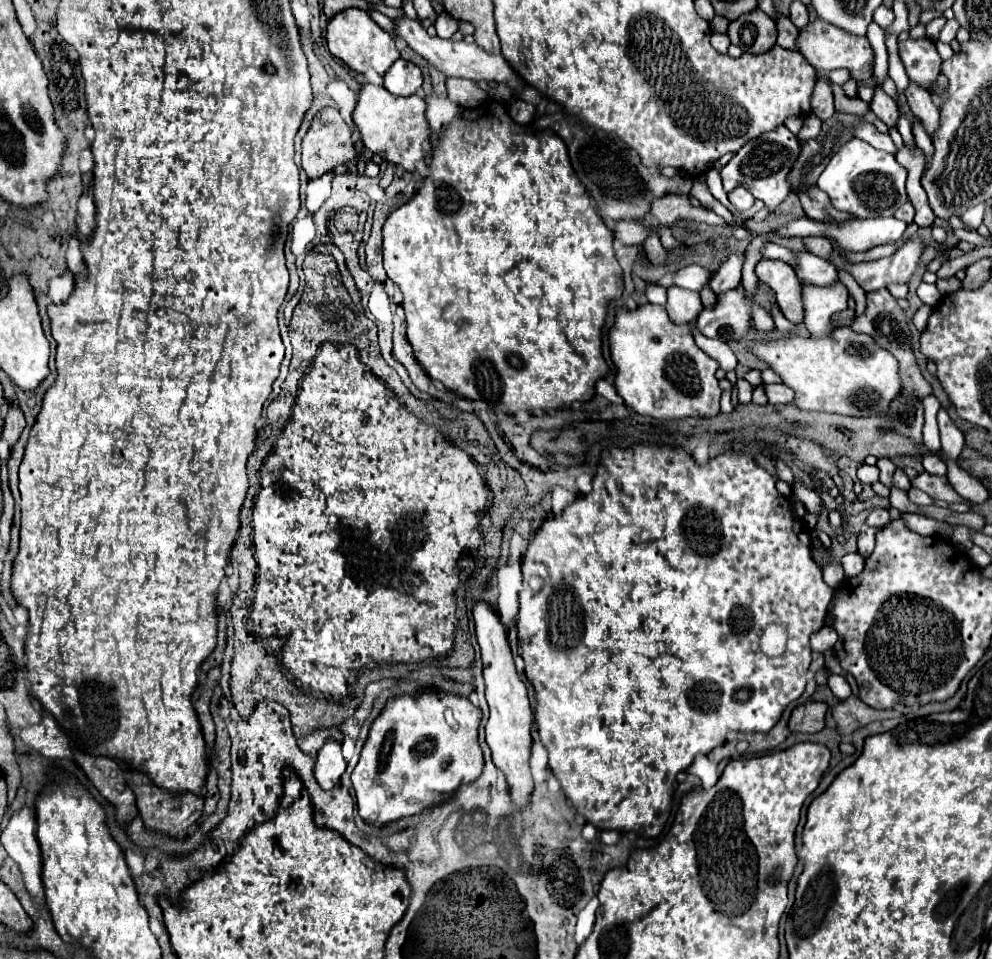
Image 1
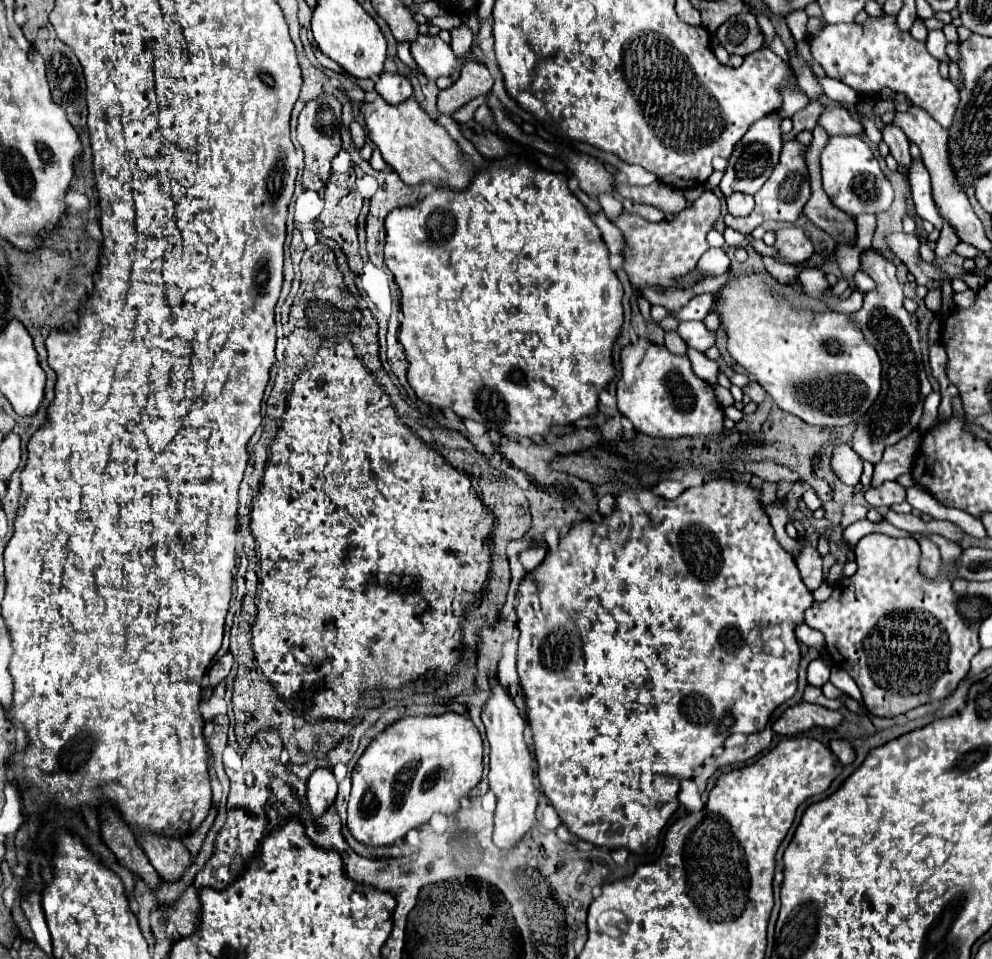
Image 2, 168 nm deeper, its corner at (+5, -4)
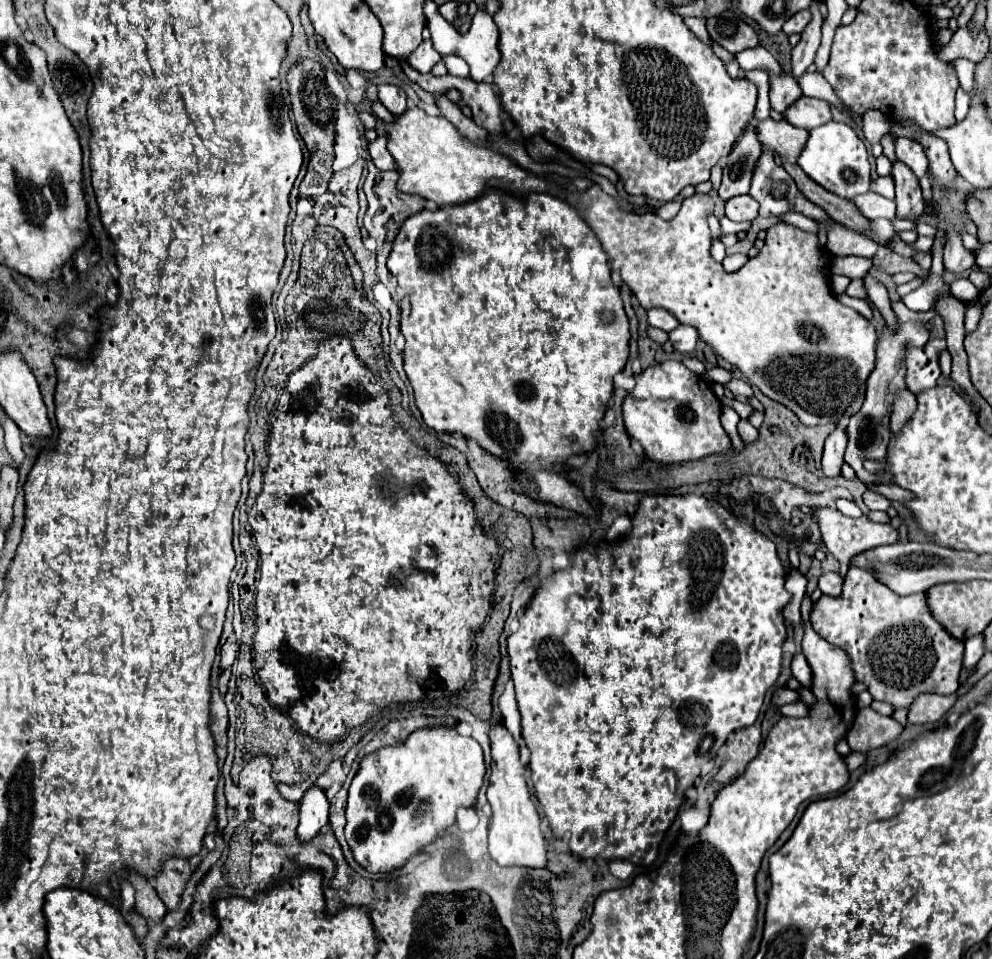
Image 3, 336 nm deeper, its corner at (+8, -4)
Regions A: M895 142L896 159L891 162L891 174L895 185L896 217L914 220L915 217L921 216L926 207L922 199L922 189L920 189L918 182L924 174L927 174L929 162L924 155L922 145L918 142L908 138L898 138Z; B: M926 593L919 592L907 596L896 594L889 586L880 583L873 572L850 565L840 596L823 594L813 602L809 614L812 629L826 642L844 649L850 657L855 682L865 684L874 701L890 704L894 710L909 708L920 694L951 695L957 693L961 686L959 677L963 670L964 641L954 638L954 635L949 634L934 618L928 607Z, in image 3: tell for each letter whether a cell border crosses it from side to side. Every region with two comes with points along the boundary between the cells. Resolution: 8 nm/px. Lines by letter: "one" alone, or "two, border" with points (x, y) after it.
A: two, border (896, 157), (901, 159), (918, 179)
B: one

